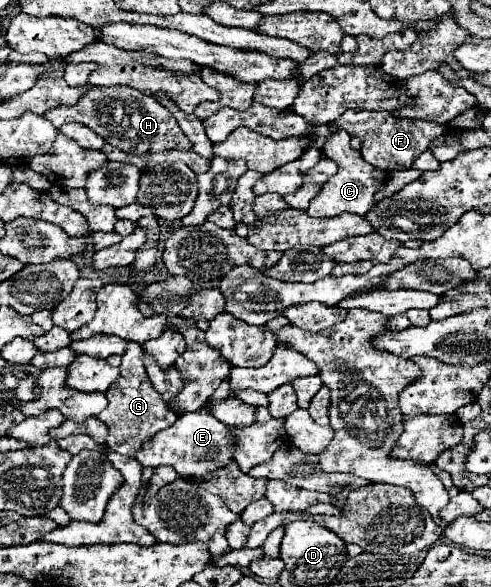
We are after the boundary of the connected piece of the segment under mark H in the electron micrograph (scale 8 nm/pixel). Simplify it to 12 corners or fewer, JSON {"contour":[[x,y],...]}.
{"contour":[[91,88],[53,126],[79,122],[127,154],[191,150],[153,96]]}

